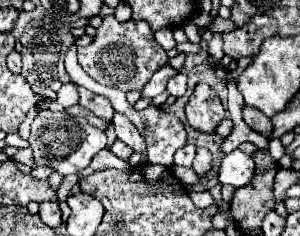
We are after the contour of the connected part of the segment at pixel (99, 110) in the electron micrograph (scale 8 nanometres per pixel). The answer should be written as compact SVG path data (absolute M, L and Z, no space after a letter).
M77 85L79 94L79 104L84 108L88 108L98 118L104 118L104 120L112 120L114 116L114 108L110 104L110 100L107 98L95 95L86 88Z

